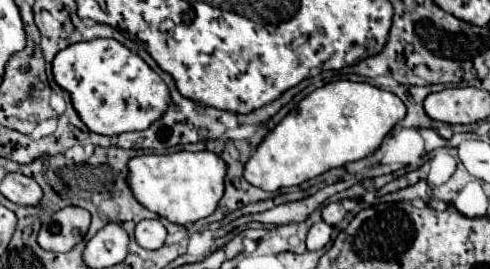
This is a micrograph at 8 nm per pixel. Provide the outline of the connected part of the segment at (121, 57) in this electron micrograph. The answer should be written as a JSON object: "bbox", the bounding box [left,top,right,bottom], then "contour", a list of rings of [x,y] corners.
{"bbox":[53,39,169,135],"contour":[[[93,39],[69,45],[67,49],[59,51],[53,59],[53,77],[57,85],[71,95],[71,103],[87,125],[89,131],[99,135],[121,135],[125,131],[141,131],[147,129],[155,119],[159,119],[169,103],[169,89],[165,81],[131,49],[123,47],[115,39]]]}

